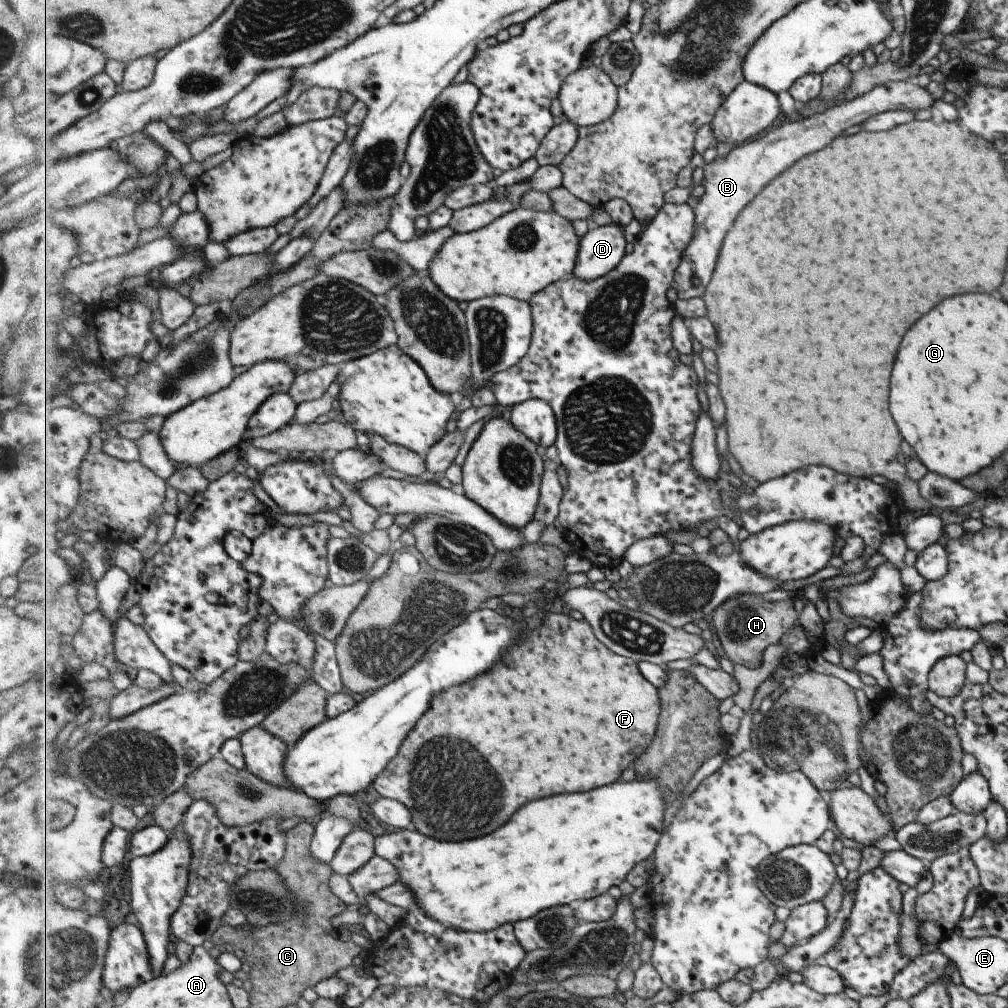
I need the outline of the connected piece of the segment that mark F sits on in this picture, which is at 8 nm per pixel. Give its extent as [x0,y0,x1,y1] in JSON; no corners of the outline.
[373,607,664,841]

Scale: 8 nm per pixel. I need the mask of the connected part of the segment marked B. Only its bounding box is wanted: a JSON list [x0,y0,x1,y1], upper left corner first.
[674,81,935,299]

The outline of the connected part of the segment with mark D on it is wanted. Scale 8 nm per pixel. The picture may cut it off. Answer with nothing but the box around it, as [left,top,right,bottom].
[573,224,627,281]

